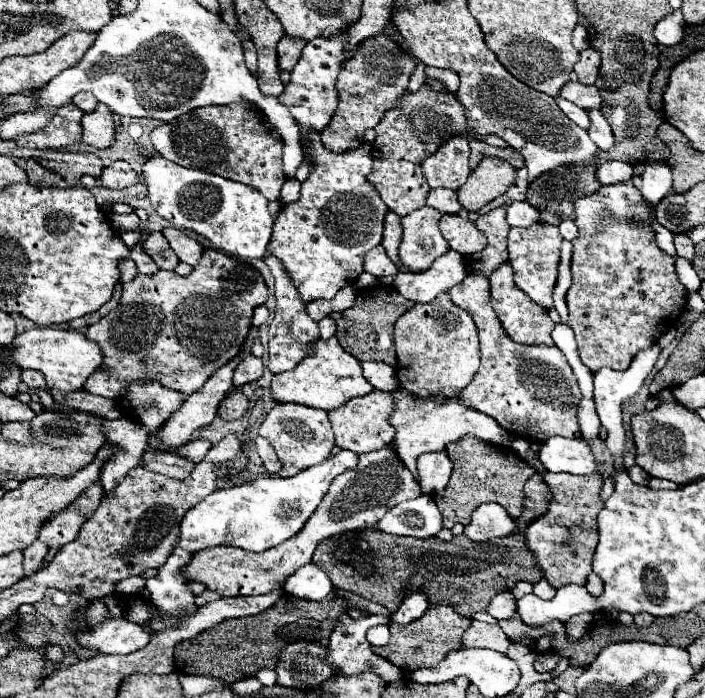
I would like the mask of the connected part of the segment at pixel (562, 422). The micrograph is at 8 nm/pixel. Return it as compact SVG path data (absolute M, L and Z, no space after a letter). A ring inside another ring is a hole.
M468 275L448 293L454 305L470 313L480 335L482 365L470 385L462 389L462 403L496 419L512 435L530 439L530 443L542 443L554 435L580 437L576 413L582 393L564 353L556 345L528 347L514 343L504 333L490 305L490 283L484 275Z

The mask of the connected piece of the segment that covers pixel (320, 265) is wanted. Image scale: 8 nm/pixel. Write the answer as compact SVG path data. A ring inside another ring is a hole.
M314 135L314 139L310 139L308 151L312 159L316 159L314 171L302 183L302 195L298 203L290 203L278 213L268 245L268 251L284 261L286 271L290 273L300 297L306 303L314 299L332 299L340 289L356 283L358 275L364 271L364 255L382 241L384 217L388 213L388 207L382 203L378 191L368 181L372 171L372 155L368 143L354 151L336 155L322 147L320 135Z

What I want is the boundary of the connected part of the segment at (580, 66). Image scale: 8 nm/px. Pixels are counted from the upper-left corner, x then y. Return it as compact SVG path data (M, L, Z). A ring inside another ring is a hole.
M588 47L584 51L580 51L580 61L574 65L574 71L578 75L578 81L580 83L594 83L596 77L598 77L598 69L600 69L600 63L602 63L602 57L596 49Z

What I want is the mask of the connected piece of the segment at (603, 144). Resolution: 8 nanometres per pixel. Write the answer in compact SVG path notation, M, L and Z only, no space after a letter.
M588 111L588 115L592 119L592 127L588 129L590 139L598 145L598 149L610 151L614 147L614 135L612 135L608 121L604 119L604 115L600 111Z

